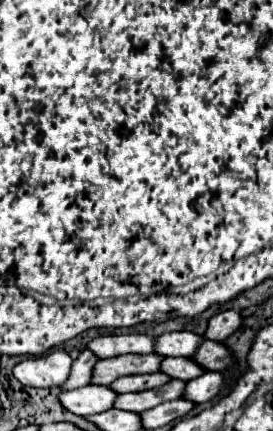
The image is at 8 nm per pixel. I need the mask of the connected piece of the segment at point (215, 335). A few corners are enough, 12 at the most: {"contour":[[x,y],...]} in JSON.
{"contour":[[232,309],[210,317],[204,337],[224,341],[240,327]]}

